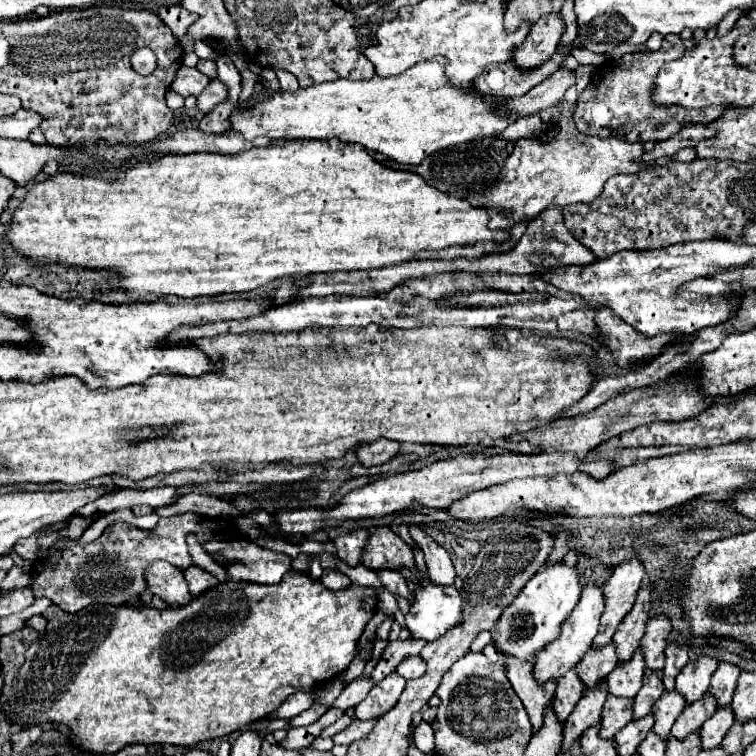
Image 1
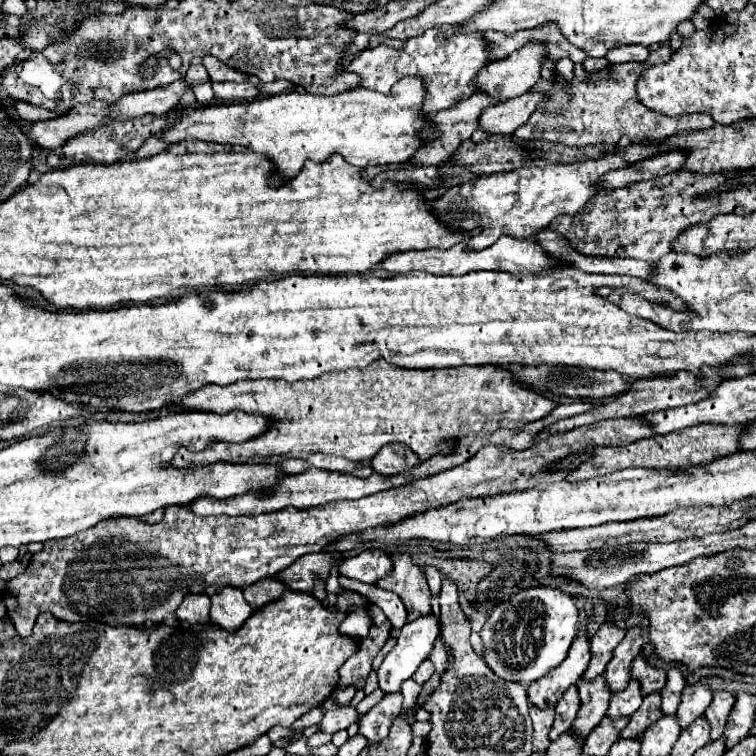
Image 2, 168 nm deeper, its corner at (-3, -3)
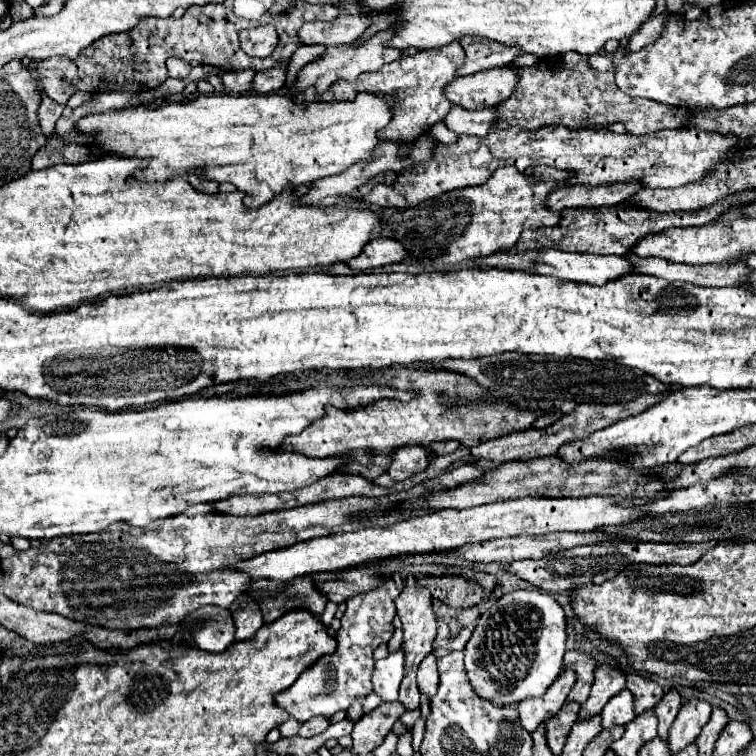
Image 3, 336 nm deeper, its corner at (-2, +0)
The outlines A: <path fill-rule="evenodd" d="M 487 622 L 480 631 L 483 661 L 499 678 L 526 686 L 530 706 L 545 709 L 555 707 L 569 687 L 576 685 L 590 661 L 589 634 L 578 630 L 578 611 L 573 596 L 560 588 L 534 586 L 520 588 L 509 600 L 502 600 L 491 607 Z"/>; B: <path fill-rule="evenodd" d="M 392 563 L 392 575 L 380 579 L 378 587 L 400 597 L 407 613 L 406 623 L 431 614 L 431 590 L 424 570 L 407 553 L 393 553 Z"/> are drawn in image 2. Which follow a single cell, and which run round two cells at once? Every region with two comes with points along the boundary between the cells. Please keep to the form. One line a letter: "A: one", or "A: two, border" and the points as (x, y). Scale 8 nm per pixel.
A: two, border (579, 631), (562, 661), (540, 678), (533, 680), (527, 687)
B: one

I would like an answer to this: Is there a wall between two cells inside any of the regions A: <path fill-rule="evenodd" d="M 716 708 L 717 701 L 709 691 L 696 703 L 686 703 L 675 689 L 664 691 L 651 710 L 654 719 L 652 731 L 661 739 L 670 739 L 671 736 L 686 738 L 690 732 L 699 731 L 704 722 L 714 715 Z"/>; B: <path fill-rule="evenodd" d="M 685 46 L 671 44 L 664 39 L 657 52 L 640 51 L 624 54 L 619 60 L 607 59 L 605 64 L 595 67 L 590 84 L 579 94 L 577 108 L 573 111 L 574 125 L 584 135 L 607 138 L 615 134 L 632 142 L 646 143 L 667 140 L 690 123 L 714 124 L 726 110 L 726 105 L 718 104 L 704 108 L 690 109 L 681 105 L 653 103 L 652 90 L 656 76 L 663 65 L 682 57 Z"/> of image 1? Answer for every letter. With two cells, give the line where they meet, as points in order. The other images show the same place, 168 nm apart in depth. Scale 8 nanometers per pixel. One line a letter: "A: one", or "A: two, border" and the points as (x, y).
A: two, border (687, 703), (673, 721), (670, 729), (671, 735)
B: one

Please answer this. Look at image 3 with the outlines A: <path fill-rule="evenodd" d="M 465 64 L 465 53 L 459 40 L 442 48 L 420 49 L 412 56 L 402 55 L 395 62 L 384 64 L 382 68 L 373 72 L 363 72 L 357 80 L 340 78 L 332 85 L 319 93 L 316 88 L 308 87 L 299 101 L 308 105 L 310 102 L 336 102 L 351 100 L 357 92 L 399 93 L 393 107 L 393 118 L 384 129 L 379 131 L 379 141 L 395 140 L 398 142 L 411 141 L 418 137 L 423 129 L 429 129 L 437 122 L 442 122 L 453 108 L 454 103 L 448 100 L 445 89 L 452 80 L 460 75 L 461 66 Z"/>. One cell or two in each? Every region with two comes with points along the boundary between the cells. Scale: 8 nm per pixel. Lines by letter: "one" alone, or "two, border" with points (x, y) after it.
A: one

